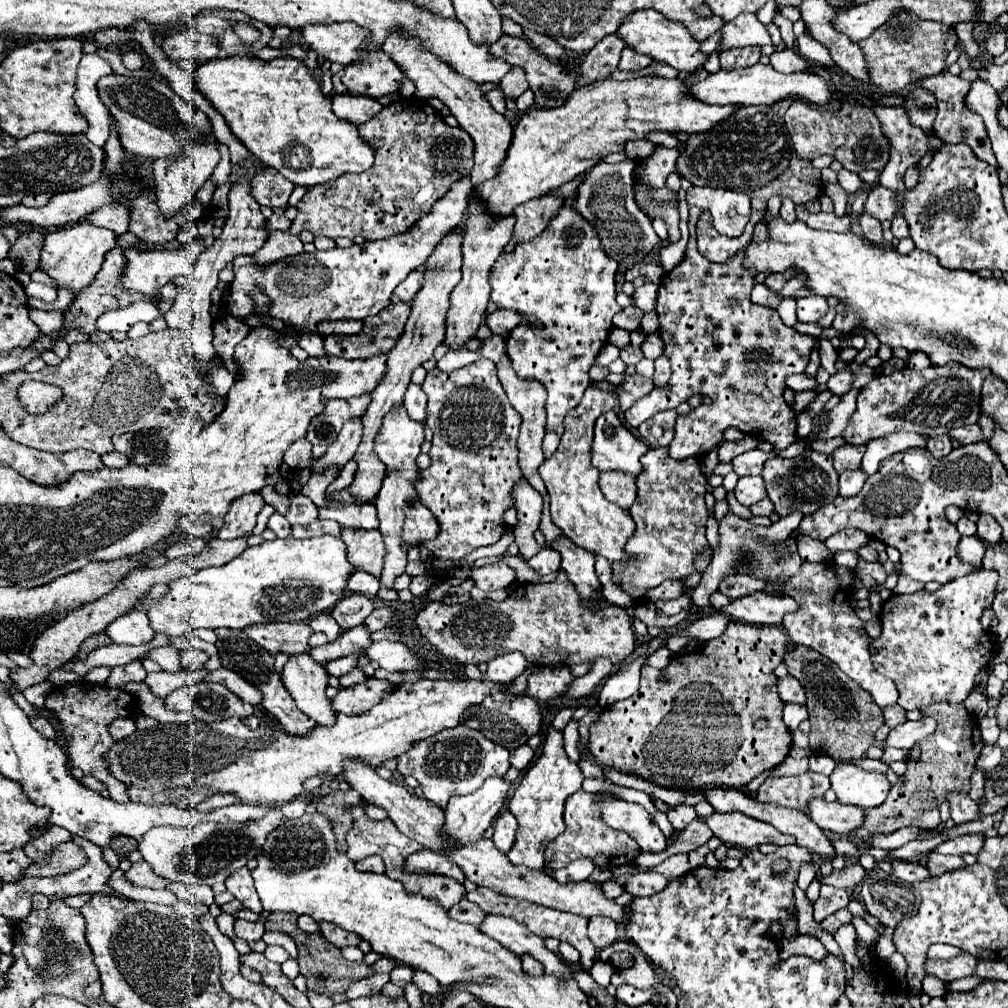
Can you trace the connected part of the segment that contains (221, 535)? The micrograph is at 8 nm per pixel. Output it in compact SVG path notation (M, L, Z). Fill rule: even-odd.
M248 493L238 497L228 515L224 517L224 527L216 533L218 539L238 539L244 537L246 533L250 533L256 527L256 515L260 513L260 509L264 507L264 499L260 493Z

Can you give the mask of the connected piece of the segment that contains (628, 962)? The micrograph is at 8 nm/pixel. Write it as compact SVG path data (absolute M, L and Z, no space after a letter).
M614 953L610 957L610 963L616 967L616 969L630 969L634 965L634 959L630 953Z

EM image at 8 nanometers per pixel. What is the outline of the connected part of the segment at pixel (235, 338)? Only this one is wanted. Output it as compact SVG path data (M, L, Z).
M224 317L214 321L214 349L222 355L222 363L232 375L238 375L238 365L234 361L234 347L248 335L250 327L240 317Z

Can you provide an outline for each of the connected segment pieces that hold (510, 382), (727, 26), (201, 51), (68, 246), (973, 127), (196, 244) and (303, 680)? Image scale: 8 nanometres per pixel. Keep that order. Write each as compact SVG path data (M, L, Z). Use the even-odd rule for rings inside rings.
M502 357L498 363L496 363L496 369L498 369L498 379L500 379L500 383L502 383L502 387L504 387L504 391L506 391L506 395L508 395L508 399L510 399L510 405L520 413L520 417L522 417L522 425L520 425L520 437L518 437L518 451L520 451L520 455L518 455L518 465L520 465L520 469L522 469L522 475L524 475L524 479L542 495L542 499L544 499L544 507L542 507L542 519L540 519L540 531L542 531L542 535L544 535L544 539L546 539L546 543L544 543L544 547L550 547L558 537L562 537L564 533L558 529L558 527L554 527L554 523L552 523L552 519L550 519L550 507L548 507L548 493L546 493L546 487L544 487L544 481L540 479L540 475L538 475L538 465L542 463L542 459L544 459L544 453L542 453L542 439L544 439L544 425L546 425L546 411L544 411L544 405L546 405L546 389L542 389L542 383L540 381L534 381L534 379L522 379L522 377L518 377L516 373L514 373L514 369L512 369L512 365L510 365L510 357Z
M740 13L734 21L724 23L722 37L716 51L728 51L734 47L748 47L748 45L772 45L766 27L758 21L754 13Z
M190 29L190 31L180 31L180 33L166 37L162 43L162 51L170 59L178 59L178 61L192 59L192 61L204 63L204 61L218 57L220 43L216 37L200 35Z
M82 219L70 227L50 231L46 235L46 243L42 249L42 259L40 259L40 269L44 269L58 283L58 287L70 287L70 289L74 289L74 293L80 293L96 277L106 253L112 247L116 247L116 233L114 231L94 227L88 219Z
M944 71L940 75L922 79L922 87L930 89L938 99L938 117L934 125L938 137L944 139L944 143L960 143L960 141L968 143L978 159L994 165L994 151L990 149L990 139L986 139L986 127L982 125L982 117L966 107L966 93L970 91L970 81L964 81L962 77L954 77L948 71Z
M206 217L206 219L200 219L198 221L198 239L188 243L188 245L182 245L180 249L174 249L174 251L166 251L166 249L154 249L154 251L140 251L140 249L128 249L124 253L124 261L126 261L126 269L124 269L124 275L122 275L122 285L126 289L134 289L134 291L140 291L148 297L156 297L158 295L158 289L162 285L166 285L168 281L172 281L176 275L190 275L194 265L196 265L196 259L198 255L202 253L204 249L204 241L200 237L206 237L210 235L214 229L212 225L212 219Z
M310 651L288 657L280 675L300 711L320 725L334 725L334 709L326 697L328 675L324 667L310 657Z

